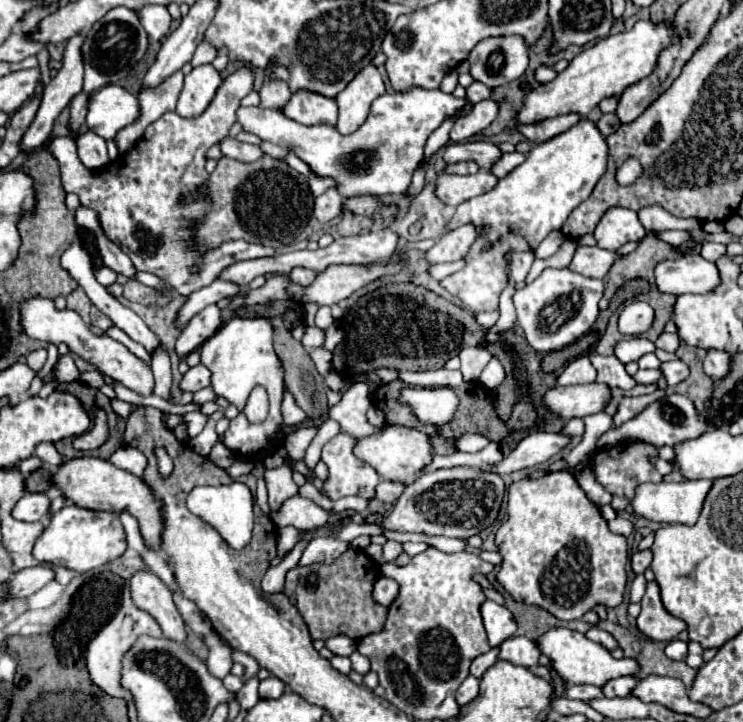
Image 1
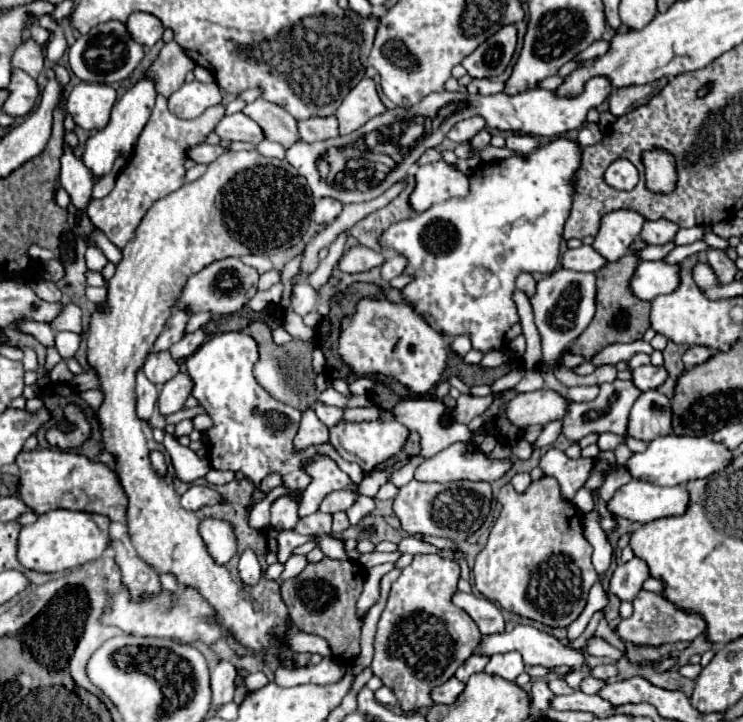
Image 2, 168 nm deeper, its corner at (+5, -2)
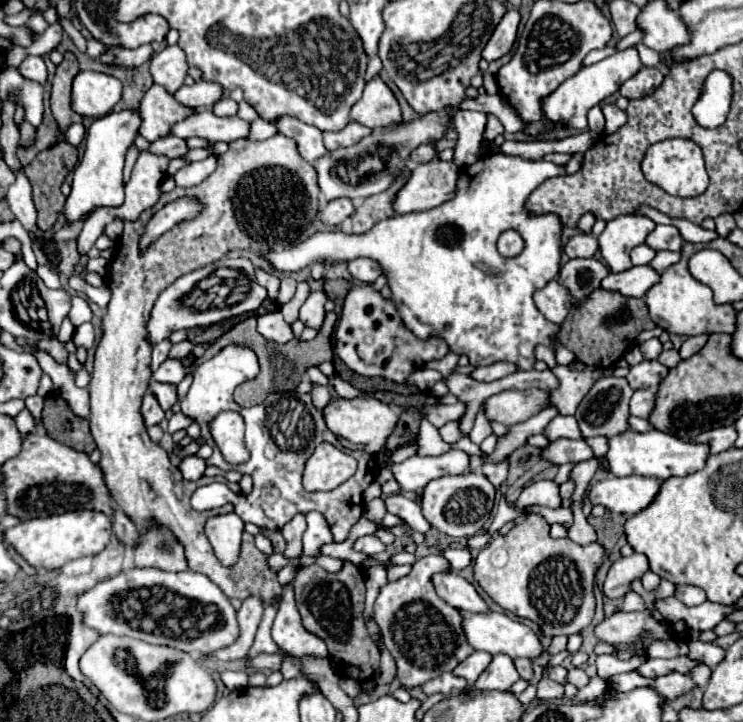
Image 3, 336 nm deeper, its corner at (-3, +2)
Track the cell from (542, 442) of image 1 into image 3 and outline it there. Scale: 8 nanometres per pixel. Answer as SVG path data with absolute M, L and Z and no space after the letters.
M450 449L438 457L414 455L398 465L392 465L392 473L402 491L420 491L428 481L444 475L462 475L470 467L470 455L462 449Z

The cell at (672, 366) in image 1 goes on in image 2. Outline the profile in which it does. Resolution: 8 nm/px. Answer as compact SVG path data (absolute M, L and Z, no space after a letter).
M654 365L638 367L638 369L632 371L632 383L634 383L640 391L656 389L658 385L664 383L666 377L668 377L668 375L666 375L664 367L654 367Z

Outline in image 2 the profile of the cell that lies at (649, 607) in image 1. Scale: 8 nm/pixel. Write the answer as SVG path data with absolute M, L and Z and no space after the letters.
M640 591L634 603L634 615L630 619L622 619L614 629L622 641L640 643L640 645L662 645L662 643L676 643L676 641L694 641L698 635L706 631L706 621L698 615L682 613L660 593Z

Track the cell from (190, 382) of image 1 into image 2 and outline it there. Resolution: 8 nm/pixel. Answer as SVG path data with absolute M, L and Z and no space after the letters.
M178 373L174 379L164 383L158 393L158 409L162 415L170 415L182 409L184 401L192 391L192 379L186 373Z

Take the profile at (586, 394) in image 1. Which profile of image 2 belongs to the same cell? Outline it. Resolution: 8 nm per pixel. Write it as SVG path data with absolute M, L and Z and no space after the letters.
M538 389L532 393L520 393L504 405L506 419L518 429L530 425L546 425L554 419L562 419L568 403L550 389Z

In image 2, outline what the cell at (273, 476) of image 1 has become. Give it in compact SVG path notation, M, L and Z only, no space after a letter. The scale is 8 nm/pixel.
M278 497L272 503L272 527L276 531L294 529L298 523L298 503L292 503L288 497Z

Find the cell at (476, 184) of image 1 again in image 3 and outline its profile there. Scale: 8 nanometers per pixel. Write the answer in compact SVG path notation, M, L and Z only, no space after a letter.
M430 161L418 165L408 183L396 195L394 209L396 213L414 213L438 207L440 203L456 195L458 167L452 161Z

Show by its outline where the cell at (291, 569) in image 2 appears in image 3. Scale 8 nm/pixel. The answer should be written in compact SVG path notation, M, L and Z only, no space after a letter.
M290 583L284 587L284 595L282 595L274 625L272 625L272 639L278 643L278 647L298 657L302 655L326 657L328 655L326 643L304 629L300 621L300 613L294 603L294 591Z

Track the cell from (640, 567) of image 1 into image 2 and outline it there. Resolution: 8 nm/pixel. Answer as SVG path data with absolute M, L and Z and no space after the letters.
M634 557L628 563L620 563L610 577L610 593L614 593L622 601L634 601L642 591L642 583L650 577L648 565Z

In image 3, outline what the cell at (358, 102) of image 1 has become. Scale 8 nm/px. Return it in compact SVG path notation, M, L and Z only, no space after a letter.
M376 75L372 81L366 83L362 97L352 105L350 119L364 127L376 129L376 127L386 127L390 123L400 123L402 113L394 93Z

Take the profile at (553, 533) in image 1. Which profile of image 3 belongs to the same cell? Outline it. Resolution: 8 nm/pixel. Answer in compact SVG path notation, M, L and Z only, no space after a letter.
M526 513L526 517L516 523L504 537L494 537L476 557L474 561L474 579L478 585L506 611L516 613L518 617L530 619L540 625L544 635L572 635L580 633L586 625L590 625L596 609L594 599L594 579L602 565L604 547L602 545L576 545L574 541L554 539L550 535L550 525L538 513Z

